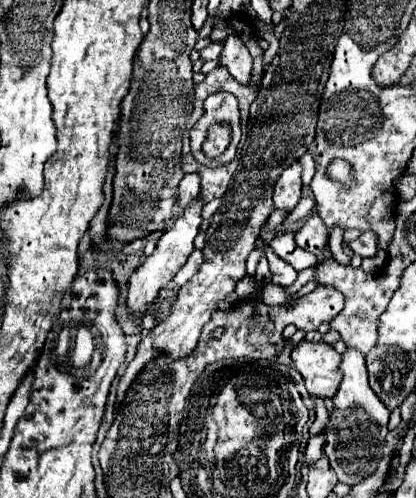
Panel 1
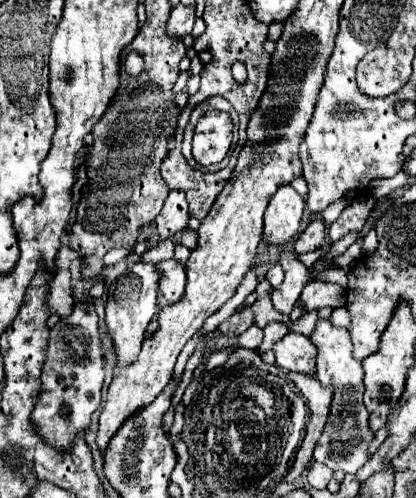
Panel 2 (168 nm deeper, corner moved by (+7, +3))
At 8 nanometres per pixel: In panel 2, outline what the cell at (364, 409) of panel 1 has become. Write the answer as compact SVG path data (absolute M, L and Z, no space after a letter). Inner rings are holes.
M317 320L311 334L313 344L319 348L317 354L317 380L323 386L333 386L333 400L327 424L317 442L313 458L327 464L331 470L355 474L369 458L369 446L375 434L369 428L369 414L363 404L363 366L353 356L353 344L345 328L335 328L329 320Z

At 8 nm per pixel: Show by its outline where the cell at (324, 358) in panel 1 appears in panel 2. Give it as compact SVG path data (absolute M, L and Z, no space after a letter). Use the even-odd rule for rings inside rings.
M289 332L279 342L275 342L273 352L277 358L277 366L281 366L283 370L311 374L311 376L317 370L315 366L317 346L313 346L313 342L303 334Z

